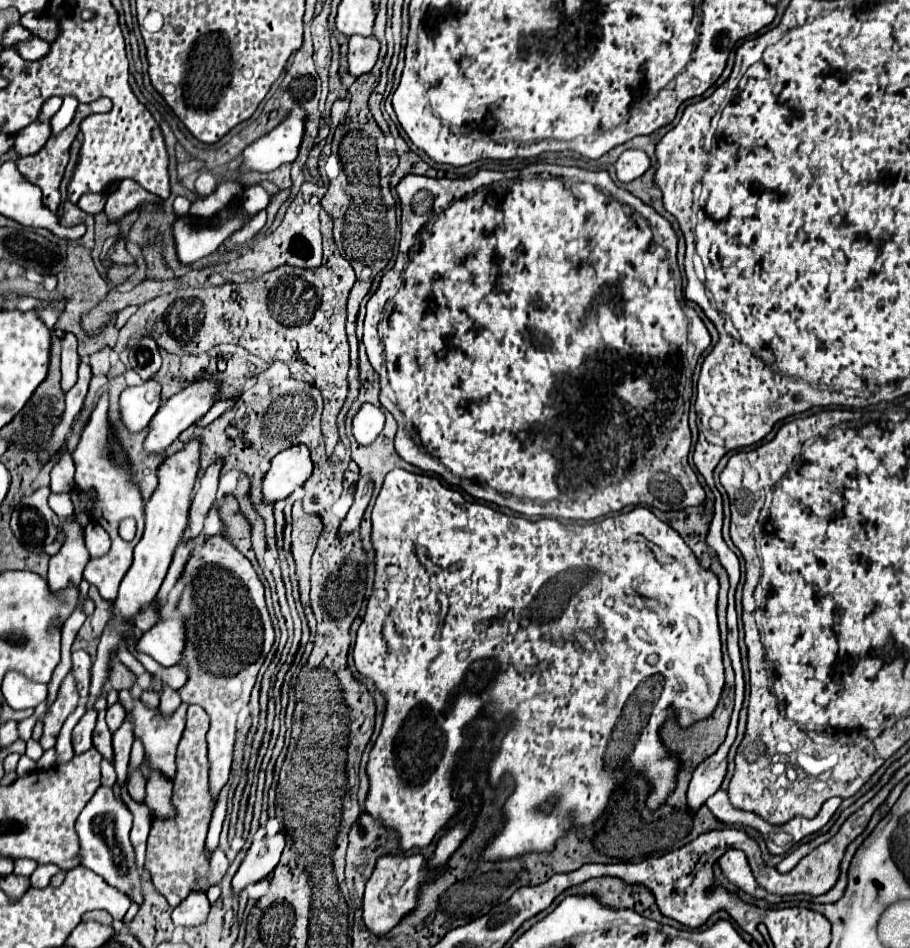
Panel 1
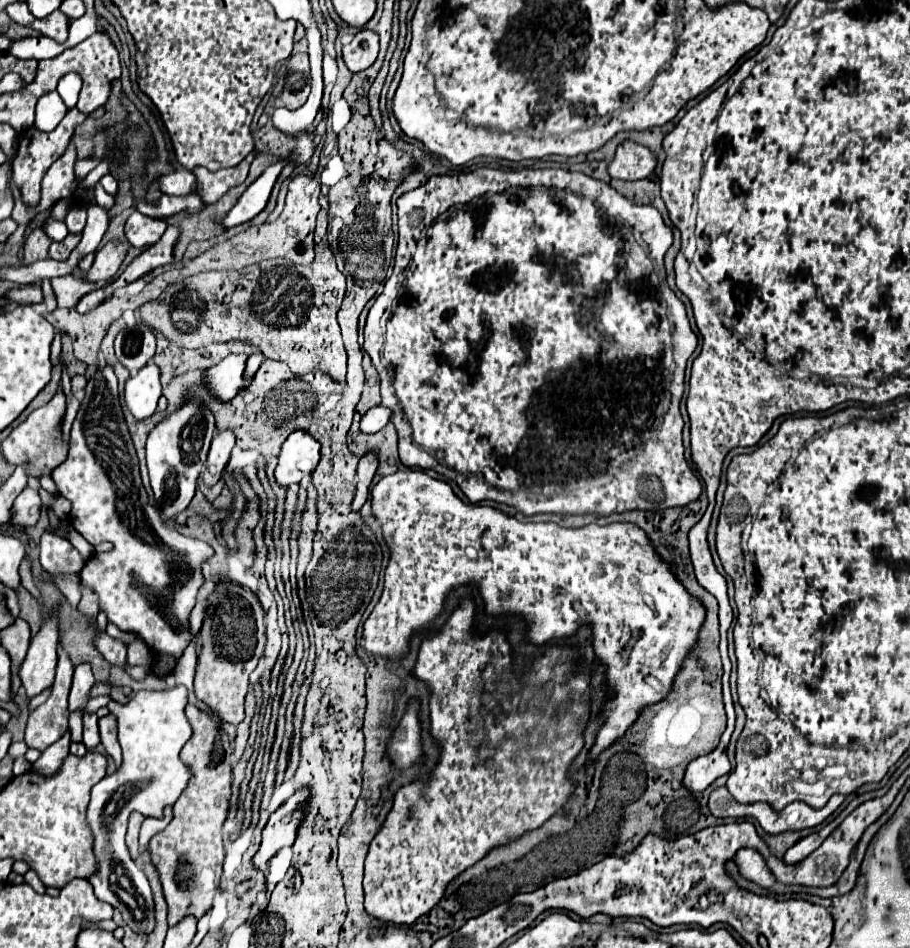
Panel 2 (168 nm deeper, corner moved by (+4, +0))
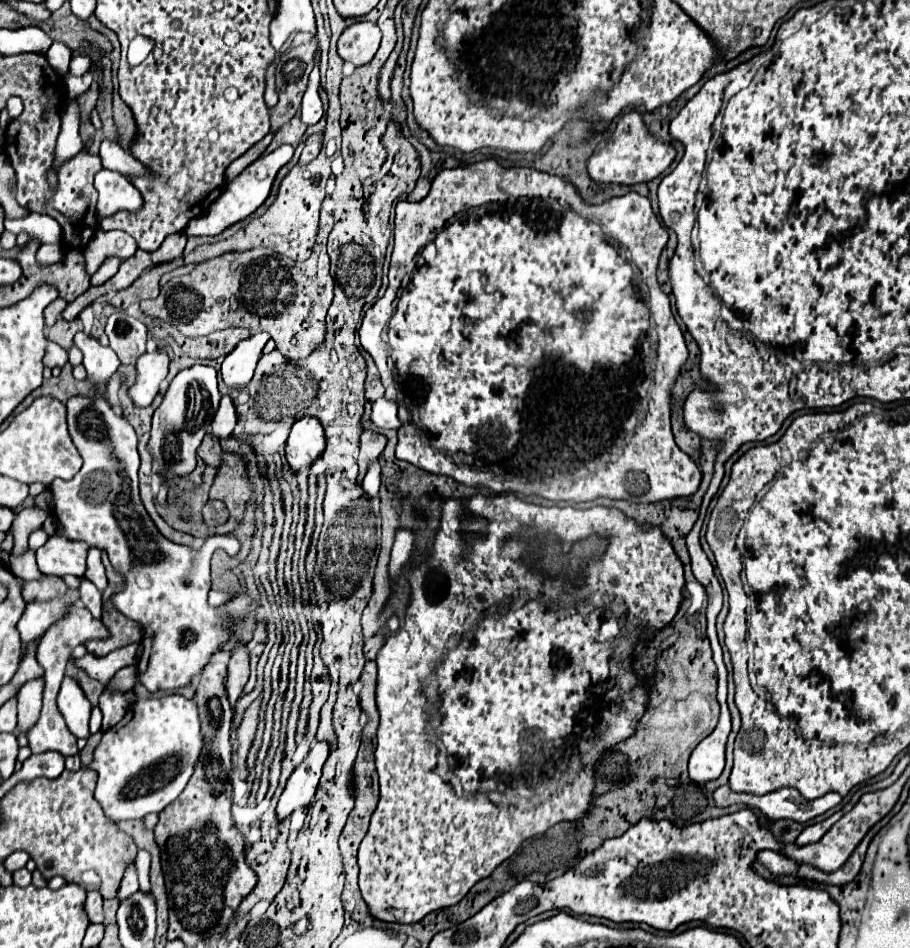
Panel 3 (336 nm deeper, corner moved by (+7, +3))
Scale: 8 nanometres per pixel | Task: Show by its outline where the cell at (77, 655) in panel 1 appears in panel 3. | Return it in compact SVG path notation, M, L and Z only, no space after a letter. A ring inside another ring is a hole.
M64 678L60 694L58 694L58 708L66 720L66 726L76 738L90 738L90 712L92 704L86 698L82 686L76 678Z

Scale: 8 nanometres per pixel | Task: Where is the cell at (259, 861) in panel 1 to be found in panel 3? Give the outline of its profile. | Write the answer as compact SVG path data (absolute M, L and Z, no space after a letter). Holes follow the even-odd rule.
M316 742L314 748L304 758L304 762L292 772L276 806L278 820L286 820L288 816L292 816L292 812L306 810L310 806L328 752L330 752L328 742Z

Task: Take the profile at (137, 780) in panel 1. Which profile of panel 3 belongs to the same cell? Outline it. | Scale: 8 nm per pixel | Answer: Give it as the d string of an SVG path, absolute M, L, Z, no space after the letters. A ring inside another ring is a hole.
M130 864L130 868L126 868L126 872L124 872L124 878L122 878L122 884L120 884L120 890L118 890L118 898L124 900L124 898L128 898L130 894L134 894L136 890L138 890L136 866Z

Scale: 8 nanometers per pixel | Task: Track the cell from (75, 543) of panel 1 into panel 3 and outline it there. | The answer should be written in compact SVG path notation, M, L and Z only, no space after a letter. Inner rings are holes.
M44 676L28 680L18 692L18 728L16 732L26 732L30 726L36 724L42 708L42 694L44 694Z

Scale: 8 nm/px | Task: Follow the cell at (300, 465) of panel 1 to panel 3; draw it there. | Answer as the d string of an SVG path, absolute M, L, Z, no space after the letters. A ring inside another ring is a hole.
M300 418L294 422L288 442L286 442L286 460L292 472L310 466L324 452L324 430L316 418Z

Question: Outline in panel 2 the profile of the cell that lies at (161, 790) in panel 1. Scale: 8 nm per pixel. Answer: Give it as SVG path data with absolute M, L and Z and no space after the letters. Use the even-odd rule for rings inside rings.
M165 807L165 809L163 809L163 815L159 815L159 817L147 817L147 819L143 821L143 825L141 825L141 833L139 833L139 845L145 849L145 847L149 845L149 841L151 841L151 837L153 837L155 833L163 831L163 829L169 825L171 817L173 817L171 807Z

